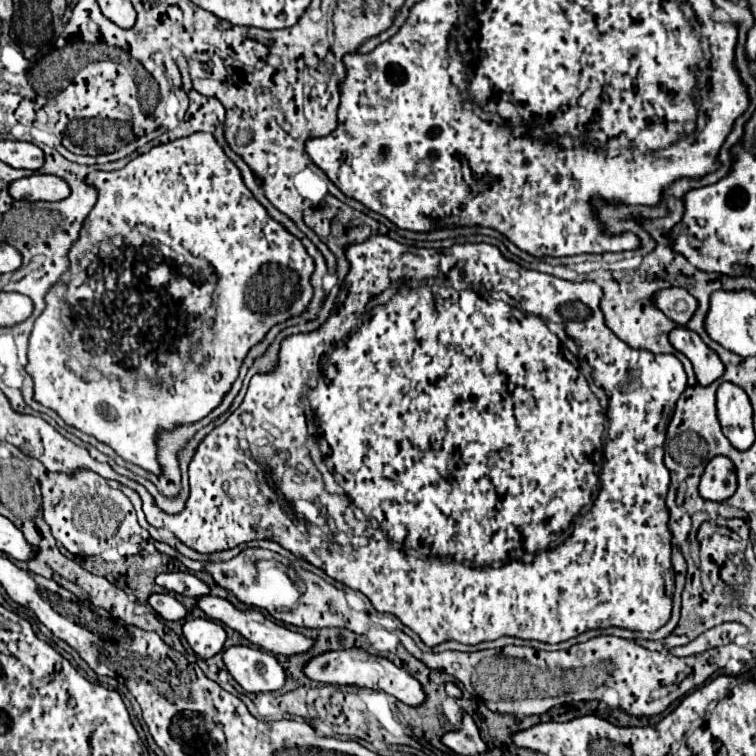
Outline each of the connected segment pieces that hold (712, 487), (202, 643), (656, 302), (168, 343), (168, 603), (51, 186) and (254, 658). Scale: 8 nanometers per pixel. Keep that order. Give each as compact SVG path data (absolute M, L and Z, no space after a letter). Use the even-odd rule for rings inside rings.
M726 456L712 458L700 478L700 496L712 502L728 500L736 490L734 464Z
M192 618L186 620L182 626L182 634L190 648L200 658L210 658L222 650L222 644L226 640L226 632L220 624L206 618Z
M664 288L664 290L656 292L650 298L650 302L654 308L664 312L672 322L676 322L680 326L692 318L692 314L698 306L696 298L690 296L688 290L684 290L684 288Z
M194 132L192 136L184 136L184 138L178 138L178 140L172 140L172 142L166 142L166 144L158 144L158 146L154 146L154 148L150 148L148 152L144 152L144 154L140 154L140 156L136 156L134 160L130 160L124 168L120 168L120 170L112 170L112 172L100 172L100 170L92 170L88 176L86 176L86 184L88 186L92 186L96 192L98 192L98 200L96 200L96 204L94 204L94 208L90 211L88 217L83 223L81 228L79 239L73 243L70 251L68 253L68 258L71 264L70 271L66 273L61 282L58 284L54 284L50 290L48 290L48 294L44 296L44 302L46 302L46 308L44 308L44 312L36 318L36 322L34 322L34 328L32 328L32 334L30 334L30 344L28 344L28 364L26 364L26 372L32 376L32 380L34 380L34 400L36 402L40 402L42 406L48 406L48 408L52 408L68 426L74 426L74 428L78 428L80 432L86 432L86 434L90 434L90 436L94 436L96 440L100 440L100 442L104 442L104 444L108 444L118 456L122 456L126 462L132 462L132 464L138 464L140 468L144 468L146 472L152 472L152 474L156 474L156 476L160 476L162 474L162 466L158 464L158 444L156 444L156 440L158 440L158 432L162 432L162 430L174 430L176 426L182 426L182 424L194 424L194 422L198 422L198 420L202 420L204 416L208 416L216 406L220 406L220 402L224 400L224 396L230 392L230 388L232 388L232 384L234 384L234 380L238 378L238 370L240 370L240 366L242 366L242 362L244 362L244 358L246 358L246 354L248 354L248 350L252 348L252 346L256 346L256 344L260 344L262 340L264 340L264 336L268 334L268 330L272 328L272 326L276 326L276 324L280 324L280 322L284 322L284 320L288 320L288 318L292 318L292 316L300 316L302 312L306 312L308 310L308 306L310 306L310 302L312 302L312 296L314 296L314 288L312 288L312 282L310 282L310 278L312 278L312 272L314 272L314 260L312 260L312 256L306 252L306 248L302 246L302 242L294 236L294 234L290 234L280 222L276 222L274 218L270 218L270 214L266 212L266 208L252 196L252 192L246 188L246 184L244 184L244 180L242 180L242 174L240 174L240 170L236 168L236 164L224 154L224 150L222 150L222 146L216 142L216 138L210 134L210 132ZM106 232L116 232L116 240L120 240L120 236L124 236L124 232L128 232L124 238L122 238L122 248L115 248L114 243L111 239L107 237ZM192 254L200 254L200 256L204 256L210 264L212 264L212 268L216 270L216 282L212 282L207 274L207 267L209 264L205 259L201 259L201 257L193 256ZM213 295L216 296L216 304L214 304L214 308L216 308L216 316L214 316L214 328L212 328L212 344L206 344L204 346L204 352L208 352L208 364L204 364L204 368L200 368L200 376L186 376L186 368L190 366L190 364L186 364L188 362L188 356L184 356L184 352L180 352L180 334L182 332L178 332L182 326L186 326L186 322L188 320L184 320L184 316L188 316L189 312L193 312L194 318L198 318L201 312L205 312L212 308ZM140 328L146 328L146 334L150 336L148 340L144 340L144 356L128 356L128 350L122 346L122 340L126 338L126 336L138 336L140 338ZM38 364L64 364L64 368L38 368ZM72 364L84 364L84 366L88 366L88 374L86 374L86 370L80 370L80 368L76 368L76 366L72 366ZM158 364L180 364L180 368L182 370L178 370L178 374L174 374L172 370L162 370Z
M152 594L148 598L148 604L154 608L154 612L158 616L162 616L164 620L172 622L172 620L182 620L186 616L184 606L172 596L172 594Z
M32 174L28 178L14 180L8 186L8 194L20 202L56 202L68 196L70 188L64 180L50 174Z
M230 646L222 652L222 660L246 692L270 692L284 686L284 668L268 652L250 646Z

